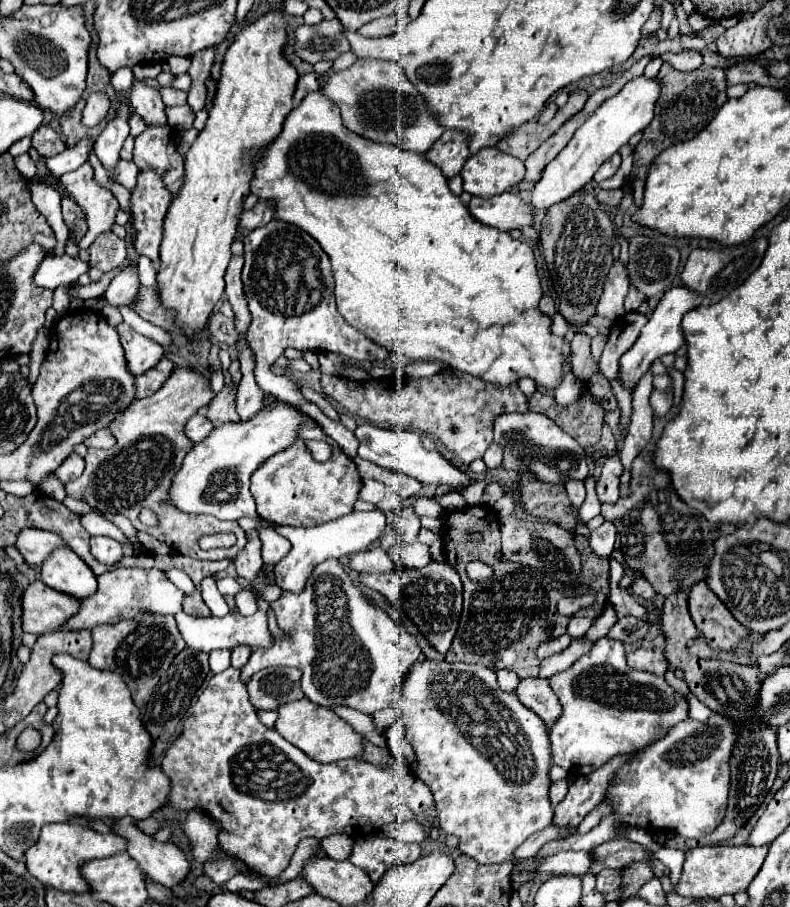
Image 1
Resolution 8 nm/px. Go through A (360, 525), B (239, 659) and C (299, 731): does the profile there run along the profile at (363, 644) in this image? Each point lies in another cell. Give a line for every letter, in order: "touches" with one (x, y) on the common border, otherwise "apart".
A: touches (310, 575)
B: touches (247, 660)
C: touches (317, 703)

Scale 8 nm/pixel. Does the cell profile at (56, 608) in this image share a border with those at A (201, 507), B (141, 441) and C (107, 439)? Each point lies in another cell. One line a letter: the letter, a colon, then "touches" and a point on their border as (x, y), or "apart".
A: apart
B: apart
C: apart

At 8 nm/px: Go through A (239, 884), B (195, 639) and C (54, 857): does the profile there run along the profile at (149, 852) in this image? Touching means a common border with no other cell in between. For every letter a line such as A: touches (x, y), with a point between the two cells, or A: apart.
A: apart
B: apart
C: touches (124, 838)

